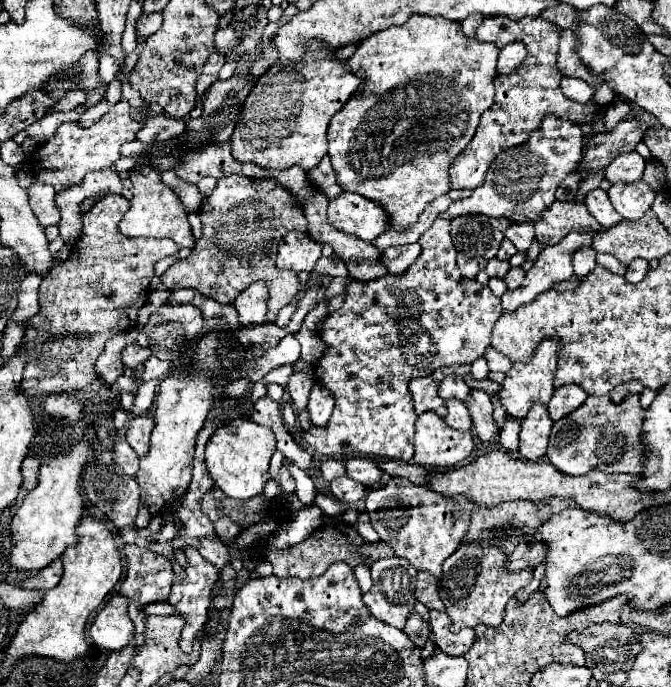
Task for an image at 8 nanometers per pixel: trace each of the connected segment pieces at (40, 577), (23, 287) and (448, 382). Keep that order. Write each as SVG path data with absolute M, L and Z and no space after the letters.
M54 560L50 566L38 570L34 576L28 576L20 586L28 590L50 590L54 588L62 578L62 562Z
M30 272L22 284L20 284L20 292L18 292L18 308L12 314L14 322L26 322L28 318L32 318L38 312L38 288L42 282L42 274Z
M446 376L442 382L440 382L440 388L438 388L438 394L444 398L444 400L462 400L466 402L470 398L470 386L462 380L462 378L456 378L456 376Z

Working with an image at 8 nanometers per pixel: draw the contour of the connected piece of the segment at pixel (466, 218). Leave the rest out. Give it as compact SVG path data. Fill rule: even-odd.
M464 214L452 220L450 236L464 278L476 278L486 268L486 262L496 256L508 226L508 218L486 218L482 214Z

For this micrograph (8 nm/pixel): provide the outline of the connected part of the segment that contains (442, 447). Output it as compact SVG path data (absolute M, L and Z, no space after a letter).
M424 412L416 420L414 462L426 468L454 468L470 456L474 438L470 432L460 432L446 426L444 418L434 412Z

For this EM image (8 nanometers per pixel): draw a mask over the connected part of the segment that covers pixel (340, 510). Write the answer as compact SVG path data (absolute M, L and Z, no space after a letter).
M316 494L314 504L318 504L324 510L324 514L328 514L328 516L342 516L344 514L344 504L340 500L334 500L332 496Z

